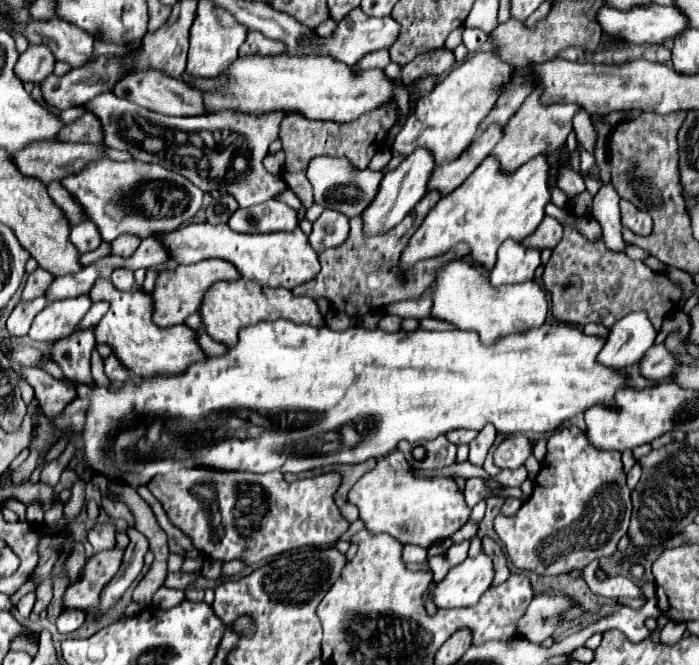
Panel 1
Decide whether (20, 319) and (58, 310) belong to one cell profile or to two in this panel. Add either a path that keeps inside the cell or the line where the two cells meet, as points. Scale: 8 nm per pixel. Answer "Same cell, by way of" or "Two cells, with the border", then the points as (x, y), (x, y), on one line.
Two cells, with the border (26, 338), (27, 334), (29, 333), (32, 321), (34, 320), (34, 317), (47, 305), (48, 302)

